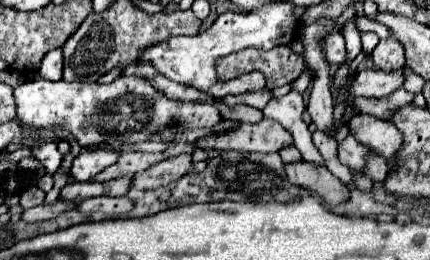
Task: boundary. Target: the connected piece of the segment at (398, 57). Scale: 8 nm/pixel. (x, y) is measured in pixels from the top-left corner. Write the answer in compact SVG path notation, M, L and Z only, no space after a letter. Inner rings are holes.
M383 38L377 44L377 48L373 50L371 58L377 64L377 68L381 68L385 72L395 72L395 70L401 70L405 66L403 46L395 38Z

